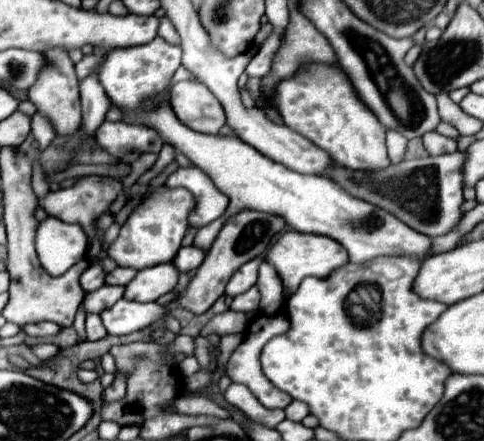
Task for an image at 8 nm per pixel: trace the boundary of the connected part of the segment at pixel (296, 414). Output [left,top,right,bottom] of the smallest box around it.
[285,401,309,421]

